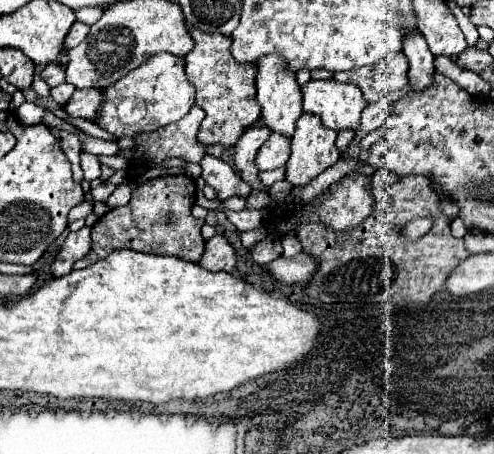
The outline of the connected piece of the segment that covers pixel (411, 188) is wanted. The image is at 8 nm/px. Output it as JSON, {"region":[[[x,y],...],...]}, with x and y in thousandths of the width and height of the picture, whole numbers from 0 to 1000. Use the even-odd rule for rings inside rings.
{"region":[[[761,374],[761,383],[749,396],[749,427],[757,436],[757,463],[753,471],[725,493],[713,507],[668,507],[660,493],[652,498],[652,489],[623,489],[611,493],[599,507],[599,524],[611,537],[611,551],[632,564],[636,573],[644,573],[644,595],[636,599],[632,617],[619,626],[615,648],[628,656],[640,656],[648,665],[794,665],[806,674],[838,674],[838,670],[862,670],[870,665],[870,656],[895,634],[895,621],[903,621],[903,604],[911,604],[911,595],[943,573],[951,564],[951,555],[939,546],[939,533],[919,524],[911,515],[911,485],[891,471],[891,432],[870,414],[870,396],[862,396],[858,388],[842,388],[842,383],[826,383],[826,388],[806,388],[794,374]],[[842,476],[879,476],[879,498],[874,507],[842,529],[842,533],[826,533],[814,524],[810,507],[814,498],[842,480]]]}

